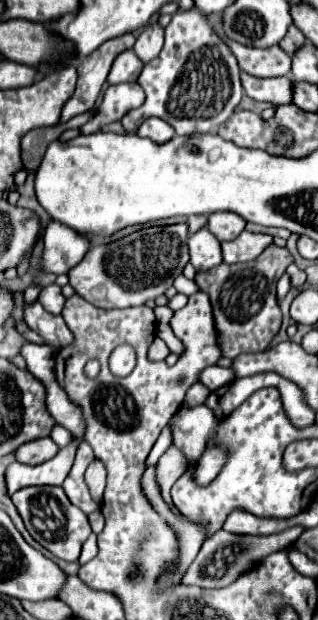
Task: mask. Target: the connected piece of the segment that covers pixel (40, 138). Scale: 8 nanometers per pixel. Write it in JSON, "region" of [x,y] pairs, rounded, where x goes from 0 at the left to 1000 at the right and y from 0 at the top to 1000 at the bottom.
{"region":[[[270,181],[264,185],[245,185],[233,192],[220,192],[214,198],[182,198],[170,205],[119,205],[119,208],[101,208],[88,211],[69,227],[63,227],[63,253],[69,253],[69,266],[82,276],[107,276],[126,260],[132,260],[132,250],[145,244],[145,234],[170,224],[182,224],[208,208],[245,208],[258,205],[283,189],[292,189],[299,181]]]}

